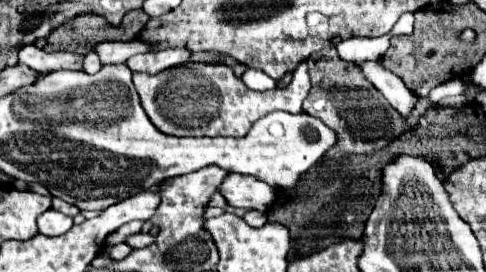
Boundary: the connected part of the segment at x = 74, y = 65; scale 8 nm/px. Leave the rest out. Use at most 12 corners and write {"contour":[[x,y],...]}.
{"contour":[[24,46],[20,62],[36,72],[78,70],[84,56]]}

